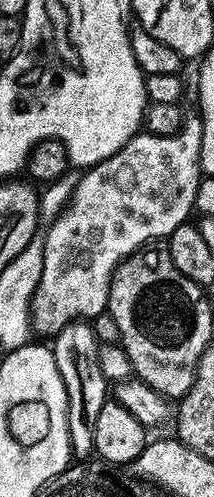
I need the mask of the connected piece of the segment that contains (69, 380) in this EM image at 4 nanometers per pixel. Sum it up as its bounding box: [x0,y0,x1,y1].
[51,321,110,461]

